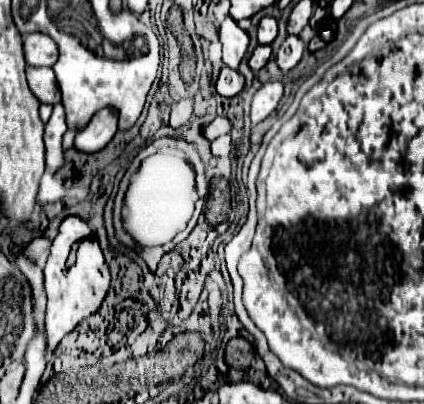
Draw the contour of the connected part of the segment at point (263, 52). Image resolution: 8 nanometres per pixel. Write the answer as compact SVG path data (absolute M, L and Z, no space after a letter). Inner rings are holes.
M258 46L258 48L252 52L248 64L250 64L252 70L260 70L260 68L264 68L264 64L268 62L268 58L270 58L270 46Z

